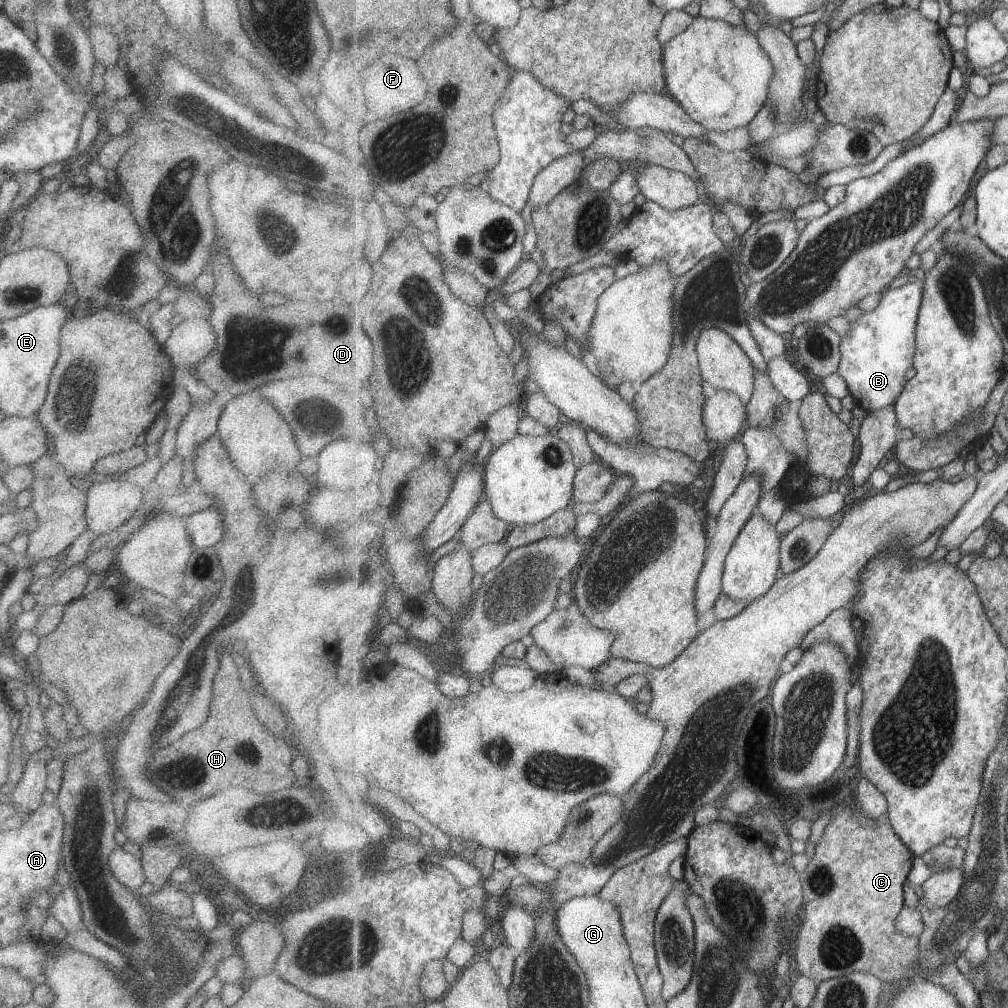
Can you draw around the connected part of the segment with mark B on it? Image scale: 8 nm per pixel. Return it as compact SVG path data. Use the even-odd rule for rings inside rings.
M914 275L902 287L890 288L889 292L881 296L876 309L865 311L857 320L850 322L849 332L841 337L841 362L837 373L846 382L855 403L861 405L868 413L887 408L893 402L896 403L906 389L907 372L911 366L914 366L917 352L916 330L923 295L926 293L923 290L925 288L923 281L922 277Z

